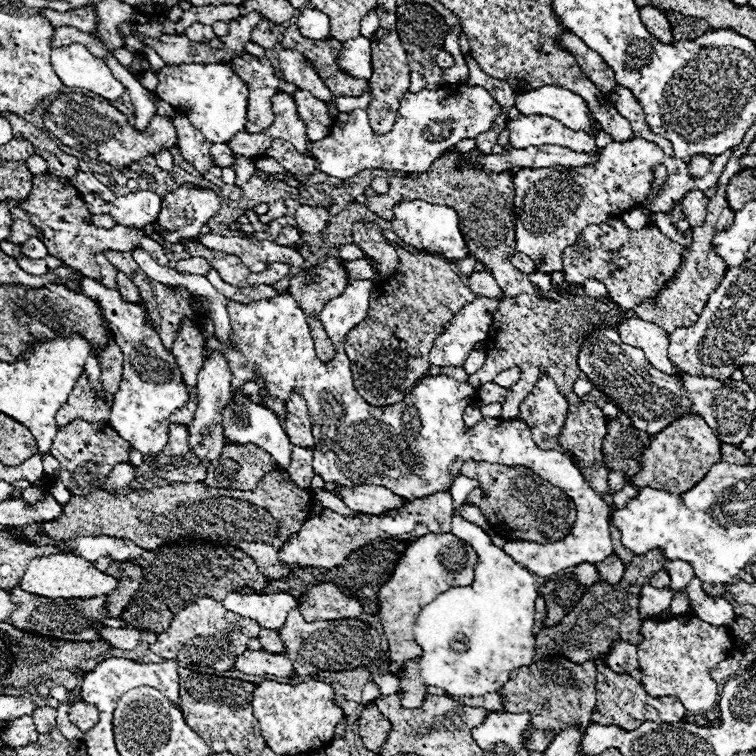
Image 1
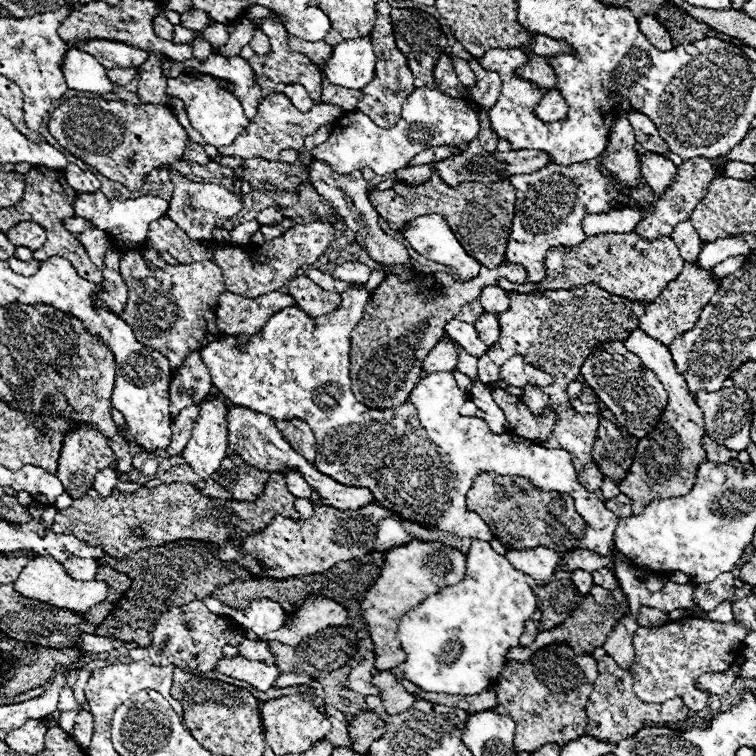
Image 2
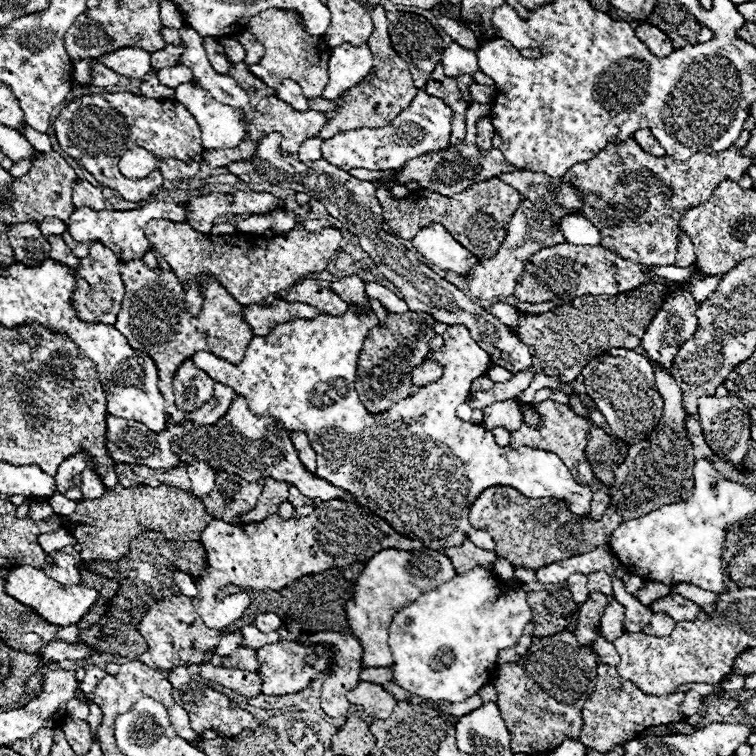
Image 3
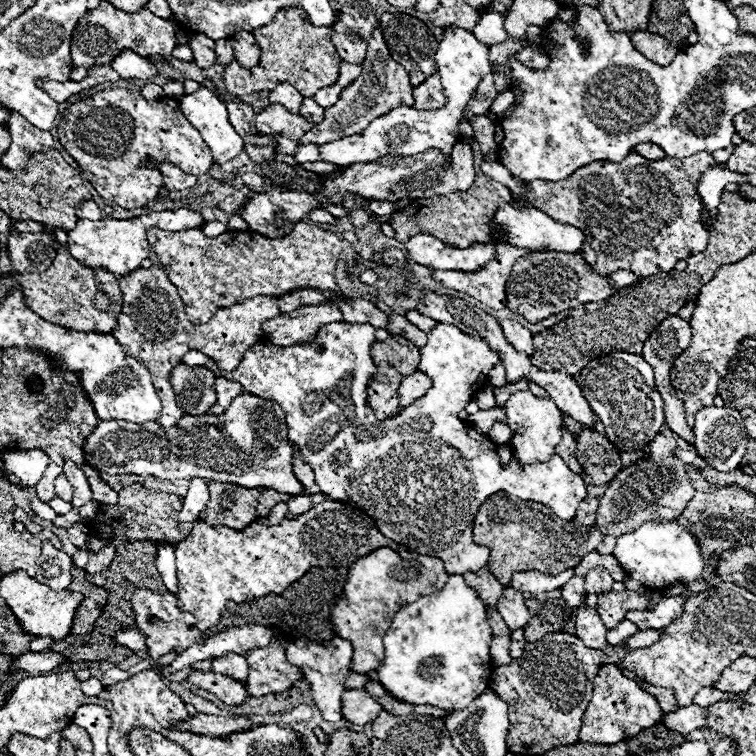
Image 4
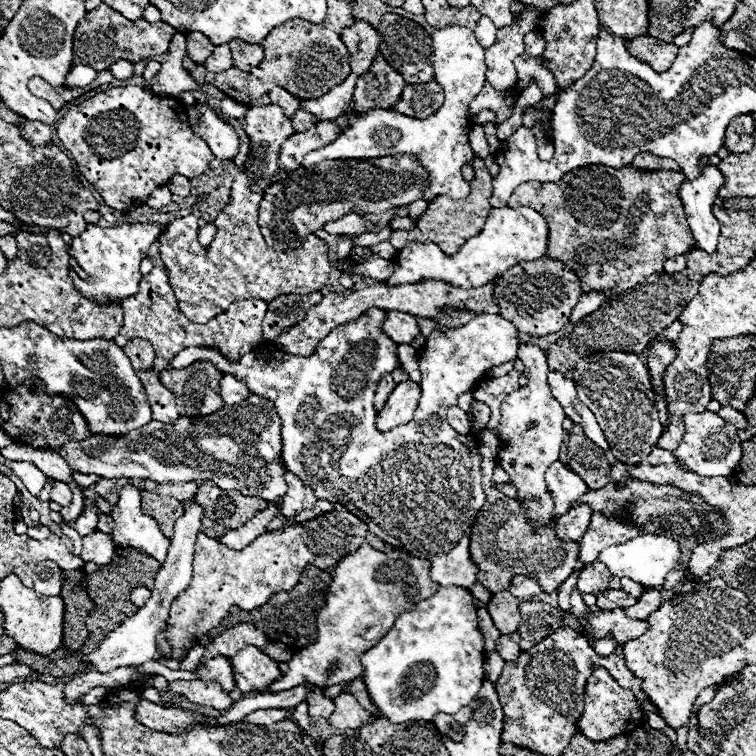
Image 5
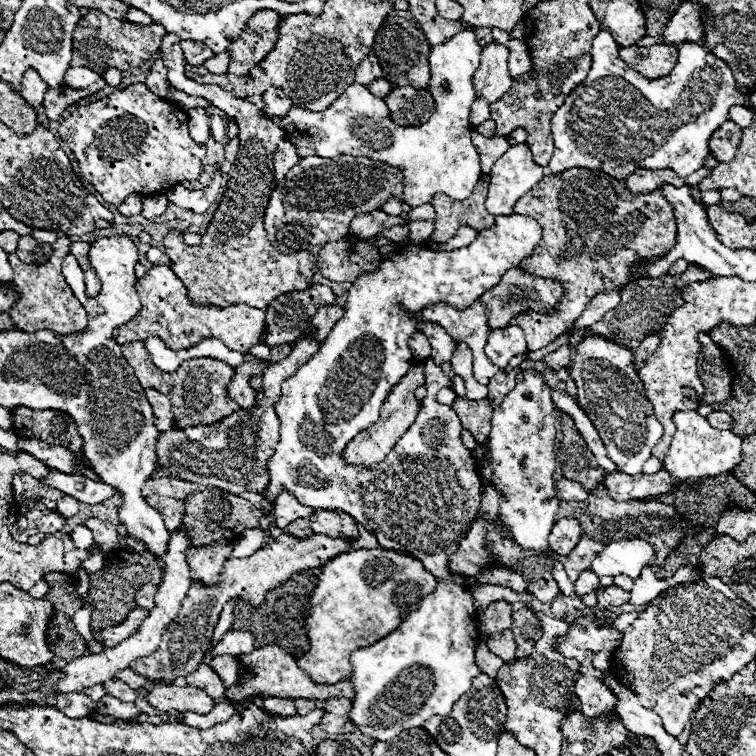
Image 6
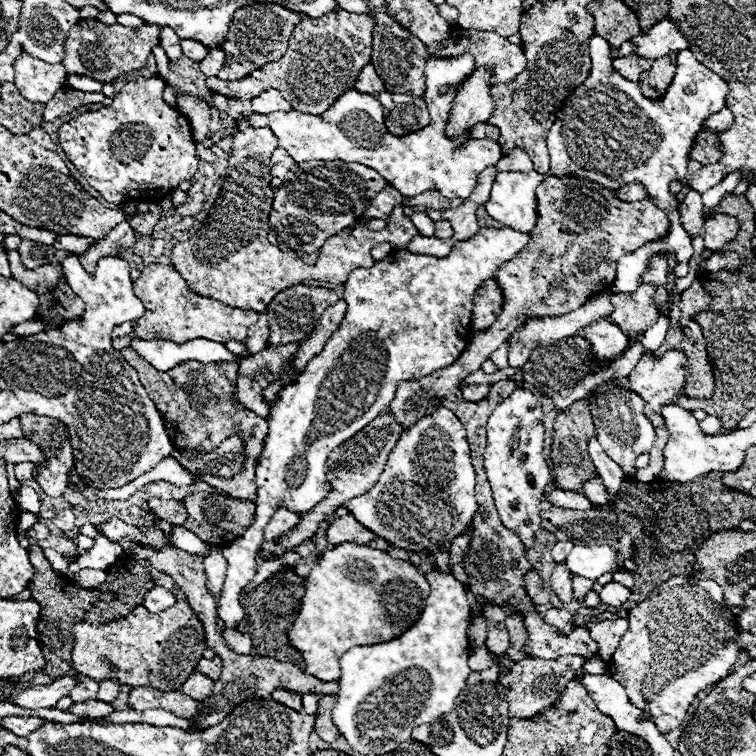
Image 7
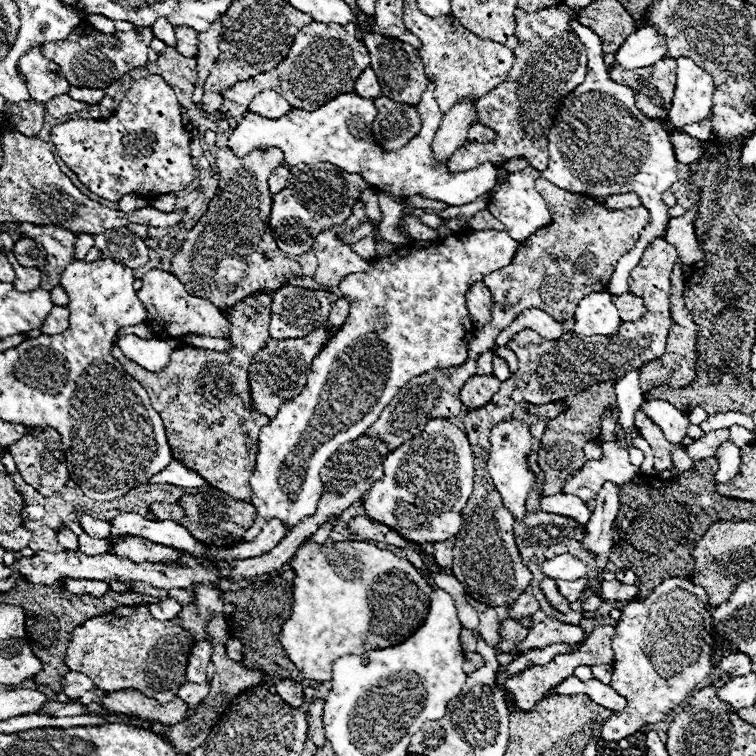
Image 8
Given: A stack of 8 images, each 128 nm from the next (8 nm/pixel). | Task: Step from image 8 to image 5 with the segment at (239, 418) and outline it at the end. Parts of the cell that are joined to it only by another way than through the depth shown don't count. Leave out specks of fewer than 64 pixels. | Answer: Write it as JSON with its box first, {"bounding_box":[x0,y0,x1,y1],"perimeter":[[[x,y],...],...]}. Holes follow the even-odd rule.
{"bounding_box":[124,338,224,416],"perimeter":[[[134,338],[124,346],[126,356],[130,358],[132,366],[136,372],[140,370],[150,370],[154,366],[154,348],[150,346],[148,340],[142,338]],[[198,360],[186,368],[180,370],[162,370],[160,372],[160,382],[174,394],[176,398],[176,408],[180,412],[180,416],[208,416],[212,412],[218,412],[220,408],[224,408],[224,400],[220,394],[220,380],[222,380],[222,372],[210,362],[210,360]]]}

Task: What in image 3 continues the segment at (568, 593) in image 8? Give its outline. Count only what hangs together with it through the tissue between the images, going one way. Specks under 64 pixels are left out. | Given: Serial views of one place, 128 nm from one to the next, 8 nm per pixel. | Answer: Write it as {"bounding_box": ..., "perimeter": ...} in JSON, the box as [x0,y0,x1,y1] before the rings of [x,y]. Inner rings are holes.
{"bounding_box":[588,572,612,596],"perimeter":[[[590,572],[588,574],[588,590],[612,596],[612,580],[610,580],[610,576],[606,572]]]}

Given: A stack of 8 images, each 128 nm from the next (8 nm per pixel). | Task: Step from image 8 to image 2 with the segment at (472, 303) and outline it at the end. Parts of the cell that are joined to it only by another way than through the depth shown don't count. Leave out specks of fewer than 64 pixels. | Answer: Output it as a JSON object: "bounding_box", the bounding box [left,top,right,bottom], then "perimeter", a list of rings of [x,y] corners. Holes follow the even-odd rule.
{"bounding_box":[536,234,684,302],"perimeter":[[[608,234],[586,238],[576,248],[550,248],[544,266],[546,278],[536,284],[536,290],[572,290],[586,284],[598,284],[598,288],[628,300],[652,302],[664,286],[682,272],[684,260],[680,258],[674,240],[668,236],[646,242],[636,234]]]}

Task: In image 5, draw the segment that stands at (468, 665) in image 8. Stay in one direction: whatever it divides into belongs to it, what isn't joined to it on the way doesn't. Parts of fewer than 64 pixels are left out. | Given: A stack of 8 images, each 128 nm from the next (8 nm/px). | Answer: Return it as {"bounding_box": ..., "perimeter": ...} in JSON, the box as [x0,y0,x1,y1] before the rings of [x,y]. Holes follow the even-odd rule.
{"bounding_box":[484,652,504,680],"perimeter":[[[486,652],[486,654],[484,654],[484,676],[486,676],[488,680],[496,680],[496,678],[500,676],[502,664],[504,664],[504,660],[502,660],[498,654]]]}

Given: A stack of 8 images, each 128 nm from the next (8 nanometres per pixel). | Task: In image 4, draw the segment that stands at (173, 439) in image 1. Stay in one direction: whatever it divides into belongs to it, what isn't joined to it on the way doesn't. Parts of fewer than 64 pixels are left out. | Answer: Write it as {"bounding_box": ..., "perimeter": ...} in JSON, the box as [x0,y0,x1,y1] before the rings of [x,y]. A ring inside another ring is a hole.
{"bounding_box":[208,378,244,414],"perimeter":[[[216,378],[216,394],[218,394],[218,402],[210,408],[210,412],[208,414],[222,414],[228,406],[230,406],[230,402],[236,398],[236,396],[240,396],[240,394],[244,394],[244,388],[240,386],[240,384],[236,384],[234,380],[228,380],[228,378]]]}

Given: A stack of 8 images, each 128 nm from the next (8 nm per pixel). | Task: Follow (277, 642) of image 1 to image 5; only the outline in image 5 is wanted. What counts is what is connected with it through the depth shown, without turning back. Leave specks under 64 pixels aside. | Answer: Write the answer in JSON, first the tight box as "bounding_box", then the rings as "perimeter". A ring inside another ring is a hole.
{"bounding_box":[196,656,234,692],"perimeter":[[[218,656],[218,658],[212,658],[204,664],[200,664],[200,668],[196,668],[196,672],[198,672],[200,680],[216,680],[222,686],[222,690],[226,690],[226,692],[234,690],[232,666],[230,666],[228,658],[224,658],[224,656],[222,658]]]}

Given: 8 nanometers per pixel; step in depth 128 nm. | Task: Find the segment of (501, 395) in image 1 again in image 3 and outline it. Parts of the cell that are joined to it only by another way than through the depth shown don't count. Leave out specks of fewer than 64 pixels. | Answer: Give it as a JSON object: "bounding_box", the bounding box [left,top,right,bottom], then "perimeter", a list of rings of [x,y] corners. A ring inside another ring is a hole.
{"bounding_box":[482,400,522,432],"perimeter":[[[504,400],[504,402],[496,402],[488,408],[484,408],[484,420],[482,426],[486,430],[492,428],[506,428],[508,432],[516,432],[520,428],[522,420],[520,420],[520,412],[518,412],[518,402],[516,400]]]}

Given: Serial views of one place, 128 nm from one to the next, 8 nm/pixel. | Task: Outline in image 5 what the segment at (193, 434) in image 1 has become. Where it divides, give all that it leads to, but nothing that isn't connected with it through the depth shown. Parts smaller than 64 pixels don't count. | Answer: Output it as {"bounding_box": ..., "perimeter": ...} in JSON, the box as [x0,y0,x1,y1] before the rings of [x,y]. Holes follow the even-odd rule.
{"bounding_box":[84,500,202,674],"perimeter":[[[190,500],[186,504],[186,510],[180,516],[180,520],[176,520],[176,532],[172,536],[172,542],[170,542],[170,548],[168,548],[168,556],[166,556],[162,568],[156,574],[156,584],[152,588],[152,596],[150,596],[148,604],[138,608],[138,612],[134,616],[130,616],[128,620],[124,620],[124,624],[120,624],[114,632],[110,632],[100,642],[98,650],[94,650],[88,656],[84,656],[84,662],[88,662],[92,666],[92,670],[108,674],[114,668],[140,666],[146,660],[154,660],[158,656],[156,634],[166,626],[166,622],[170,618],[172,602],[176,600],[176,596],[180,592],[184,592],[190,586],[190,580],[192,580],[192,554],[194,554],[196,534],[200,530],[200,518],[202,518],[202,508],[198,504],[194,504],[194,500]]]}

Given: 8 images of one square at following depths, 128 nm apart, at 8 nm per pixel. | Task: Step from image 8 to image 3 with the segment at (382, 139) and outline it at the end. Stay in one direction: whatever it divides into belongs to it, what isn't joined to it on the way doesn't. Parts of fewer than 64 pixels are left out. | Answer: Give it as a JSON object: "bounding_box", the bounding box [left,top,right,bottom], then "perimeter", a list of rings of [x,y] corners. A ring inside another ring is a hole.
{"bounding_box":[424,64,466,144],"perimeter":[[[438,64],[430,76],[430,80],[424,86],[426,94],[436,96],[444,100],[452,110],[454,110],[454,120],[452,120],[452,136],[450,144],[460,144],[466,136],[466,102],[462,98],[462,92],[456,86],[456,80],[446,78],[442,64]]]}

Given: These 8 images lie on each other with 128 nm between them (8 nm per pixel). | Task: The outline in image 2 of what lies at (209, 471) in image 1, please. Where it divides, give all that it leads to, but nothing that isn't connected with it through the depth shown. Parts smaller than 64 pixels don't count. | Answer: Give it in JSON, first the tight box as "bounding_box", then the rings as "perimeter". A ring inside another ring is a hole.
{"bounding_box":[202,456,268,502],"perimeter":[[[226,456],[224,464],[220,464],[216,470],[216,476],[204,484],[202,494],[208,498],[254,502],[264,490],[268,476],[268,472],[256,472],[254,468],[248,468],[238,456]]]}

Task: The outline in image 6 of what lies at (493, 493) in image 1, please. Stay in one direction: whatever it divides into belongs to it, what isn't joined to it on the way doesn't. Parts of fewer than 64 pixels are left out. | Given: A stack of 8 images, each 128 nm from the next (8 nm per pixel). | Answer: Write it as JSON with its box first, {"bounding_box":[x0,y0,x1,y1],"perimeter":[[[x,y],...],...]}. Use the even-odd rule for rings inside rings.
{"bounding_box":[448,520,560,602],"perimeter":[[[476,520],[472,524],[472,528],[466,532],[466,538],[460,540],[460,546],[458,550],[448,558],[448,568],[452,574],[462,574],[462,576],[476,576],[476,572],[482,568],[482,566],[488,566],[488,564],[496,564],[496,562],[502,562],[504,566],[516,570],[518,574],[522,574],[526,580],[528,580],[528,590],[540,600],[540,602],[554,602],[554,598],[560,594],[560,588],[552,576],[552,560],[546,552],[528,552],[524,548],[520,548],[512,536],[504,538],[498,528],[482,522],[482,520]]]}

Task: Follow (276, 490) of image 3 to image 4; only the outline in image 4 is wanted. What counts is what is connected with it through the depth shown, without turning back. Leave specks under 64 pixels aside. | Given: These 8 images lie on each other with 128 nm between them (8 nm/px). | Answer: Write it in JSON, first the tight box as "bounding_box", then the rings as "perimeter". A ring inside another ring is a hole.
{"bounding_box":[256,490,290,516],"perimeter":[[[264,490],[262,496],[258,498],[258,508],[256,508],[256,512],[258,512],[258,516],[266,516],[274,504],[278,504],[278,502],[288,502],[288,500],[290,500],[290,496],[280,496],[278,492],[268,492],[268,490]]]}

